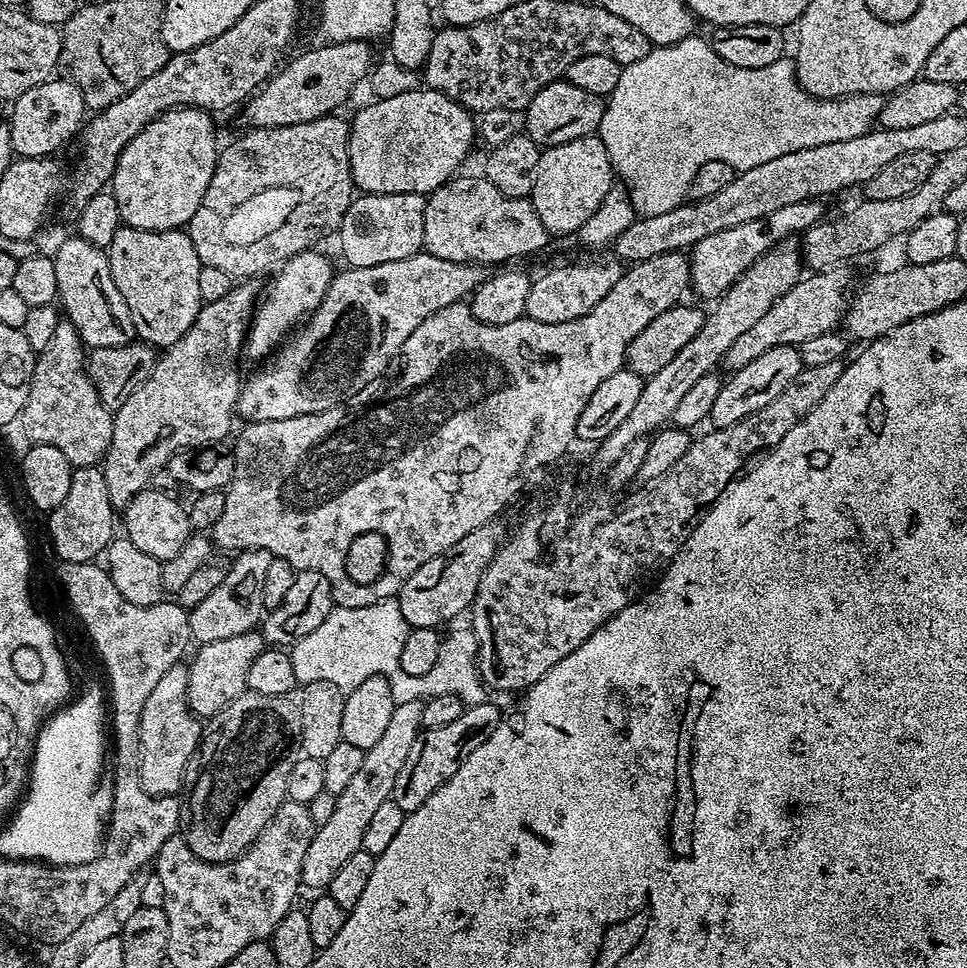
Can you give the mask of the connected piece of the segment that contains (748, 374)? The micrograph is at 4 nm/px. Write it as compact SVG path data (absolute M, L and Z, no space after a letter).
M797 345L774 346L774 350L766 350L766 354L754 358L754 362L742 366L742 370L731 373L727 377L728 380L725 379L721 383L718 398L710 413L711 427L729 428L734 426L734 422L742 422L742 418L754 414L754 410L762 410L762 406L774 402L774 398L778 398L778 394L782 394L782 390L786 390L786 386L790 386L794 378L798 378L804 367Z

